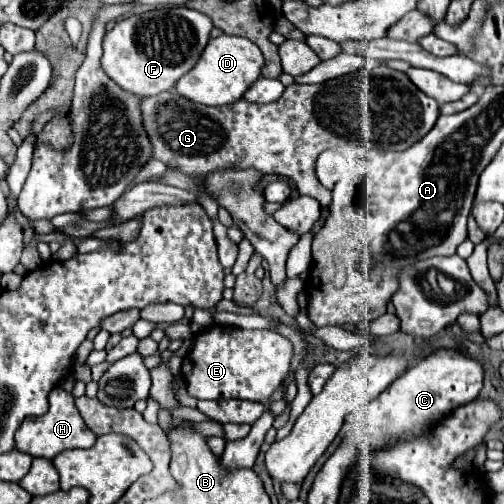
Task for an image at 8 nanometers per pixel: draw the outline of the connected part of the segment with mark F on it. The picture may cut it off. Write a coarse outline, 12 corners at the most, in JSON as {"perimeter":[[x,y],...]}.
{"perimeter":[[185,6],[119,20],[101,66],[123,90],[171,90],[209,42]]}

